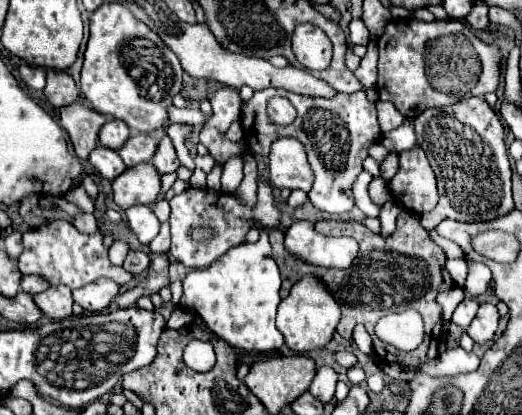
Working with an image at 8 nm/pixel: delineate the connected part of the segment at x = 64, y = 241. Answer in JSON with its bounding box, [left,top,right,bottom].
[18,221,132,289]

